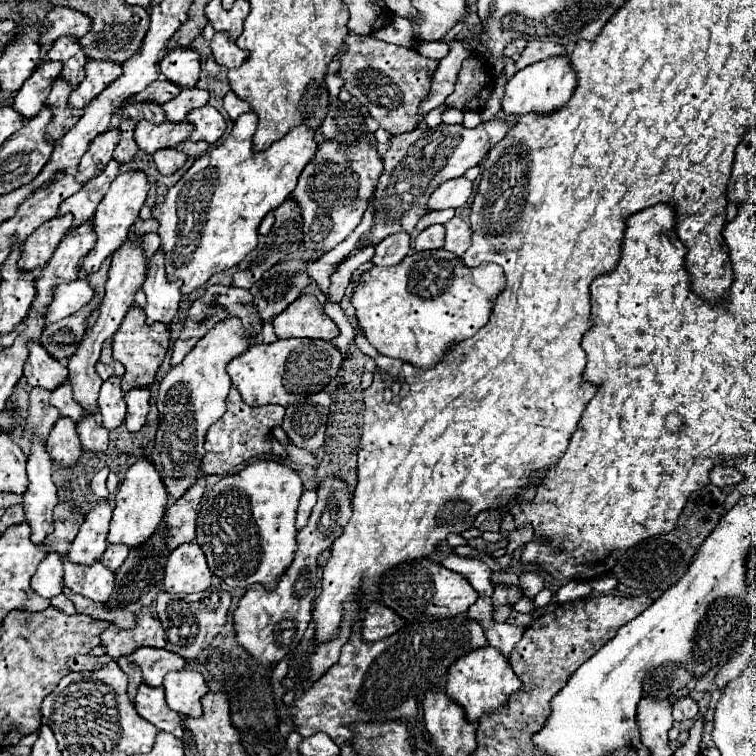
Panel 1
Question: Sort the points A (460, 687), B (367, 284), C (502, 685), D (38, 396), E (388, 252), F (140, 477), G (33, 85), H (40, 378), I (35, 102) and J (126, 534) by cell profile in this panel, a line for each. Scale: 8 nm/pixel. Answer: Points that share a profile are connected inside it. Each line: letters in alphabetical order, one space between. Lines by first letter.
A C
B
D
E
F J
G I
H

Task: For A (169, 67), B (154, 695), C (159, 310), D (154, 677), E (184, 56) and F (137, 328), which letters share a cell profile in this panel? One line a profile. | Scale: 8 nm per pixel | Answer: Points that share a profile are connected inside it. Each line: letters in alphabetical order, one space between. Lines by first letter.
A E
B
C
D
F

